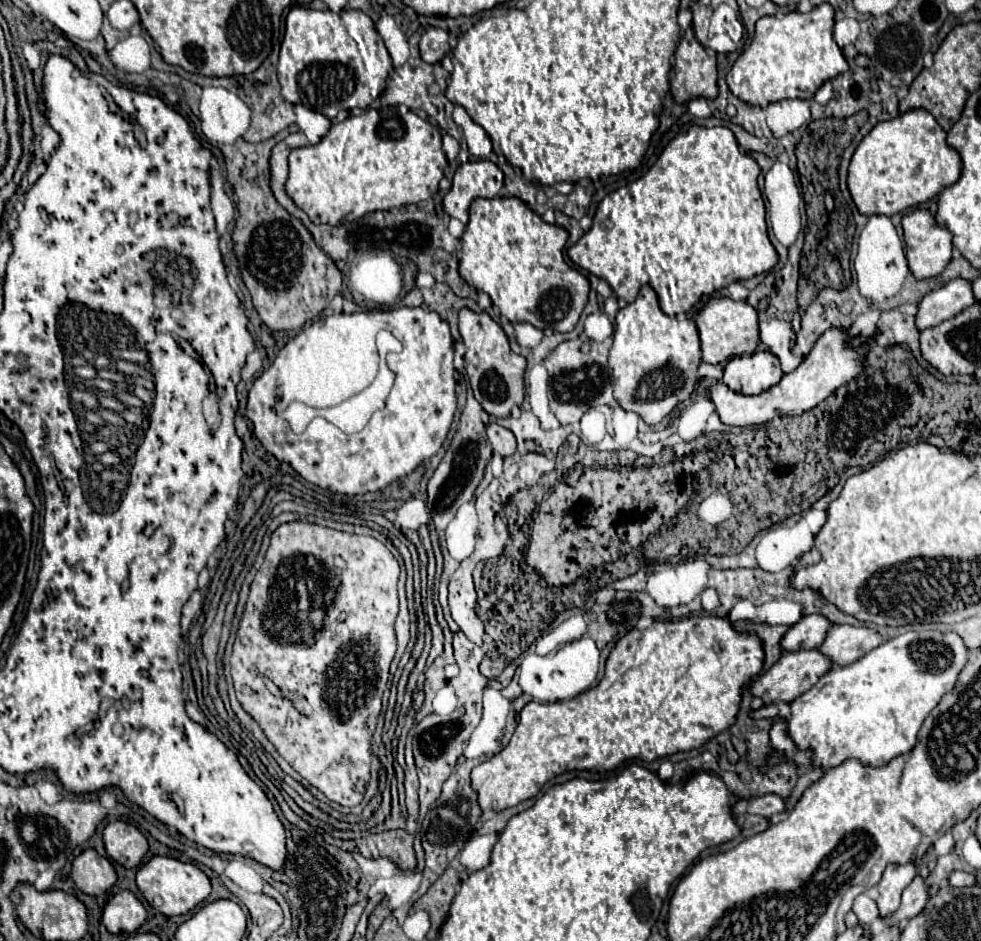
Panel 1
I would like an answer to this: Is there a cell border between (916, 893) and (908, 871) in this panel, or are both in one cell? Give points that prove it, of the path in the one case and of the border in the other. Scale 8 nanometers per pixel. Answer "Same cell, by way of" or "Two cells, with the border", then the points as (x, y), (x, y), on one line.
Two cells, with the border (881, 919), (891, 917), (898, 911), (901, 905), (902, 893), (908, 885), (912, 884), (918, 871)

